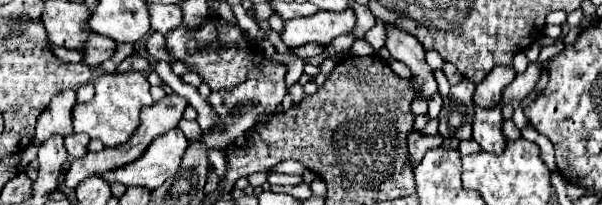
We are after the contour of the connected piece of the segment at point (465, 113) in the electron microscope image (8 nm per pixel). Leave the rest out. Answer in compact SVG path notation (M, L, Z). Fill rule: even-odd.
M464 77L458 85L450 87L440 111L440 135L456 139L472 139L474 117L474 83Z

